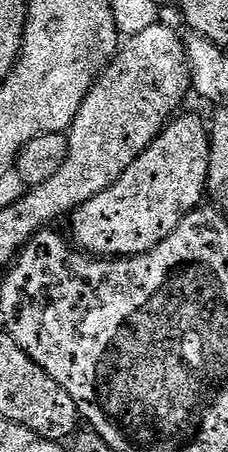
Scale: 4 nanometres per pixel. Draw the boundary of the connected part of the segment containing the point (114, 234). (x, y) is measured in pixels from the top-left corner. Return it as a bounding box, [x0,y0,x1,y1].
[70,114,212,258]

